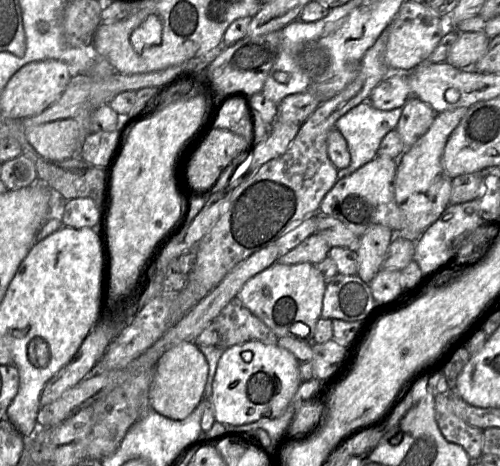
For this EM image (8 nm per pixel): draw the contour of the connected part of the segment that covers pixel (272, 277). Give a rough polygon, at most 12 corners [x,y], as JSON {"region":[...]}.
{"region":[[275,262],[236,297],[277,336],[313,343],[326,282]]}

